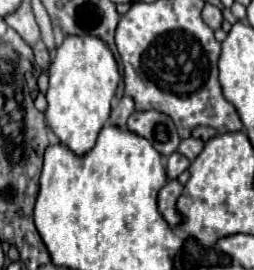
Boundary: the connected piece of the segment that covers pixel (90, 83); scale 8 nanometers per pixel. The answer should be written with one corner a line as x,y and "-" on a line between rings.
70,35
54,51
48,73
50,85
46,91
46,123
60,143
66,145
74,155
86,155
96,145
96,137
110,117
110,101
120,81
118,63
100,39
92,35

